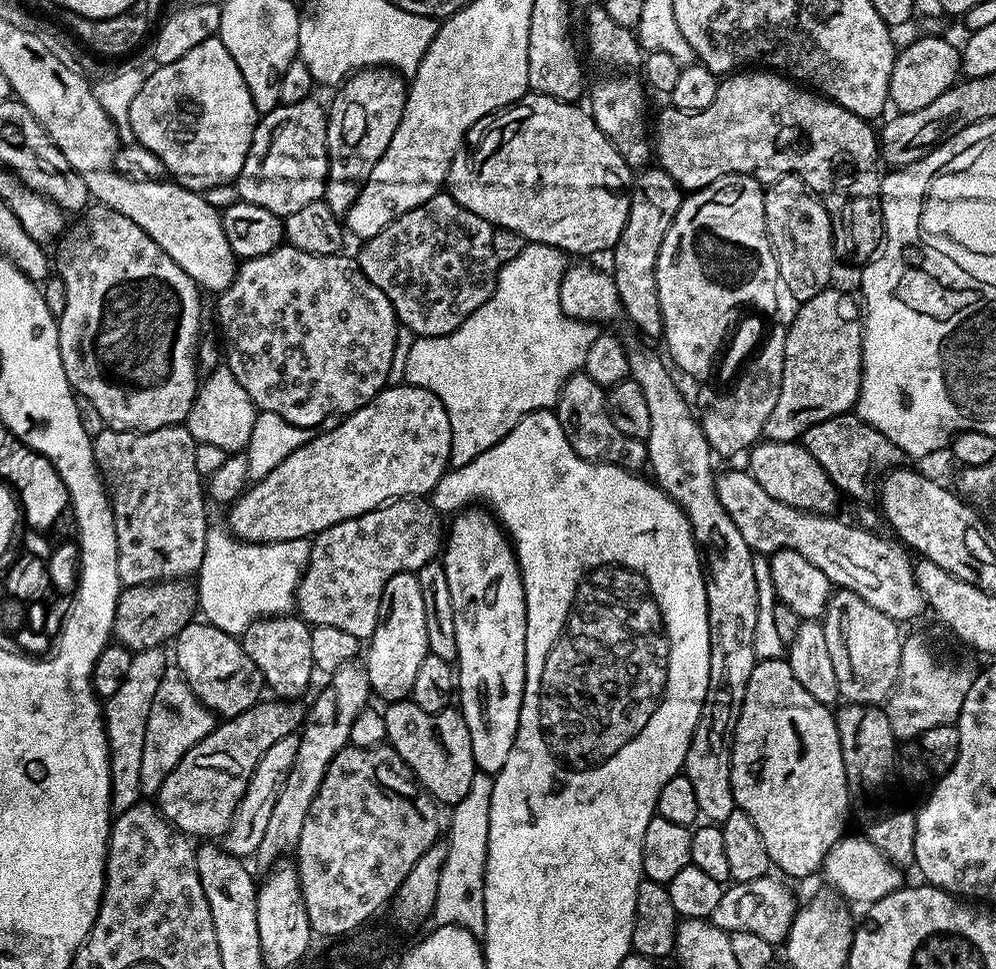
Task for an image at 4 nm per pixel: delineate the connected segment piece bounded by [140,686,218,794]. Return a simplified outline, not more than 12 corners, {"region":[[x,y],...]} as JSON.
{"region":[[162,686],[150,706],[140,791],[155,794],[218,720]]}

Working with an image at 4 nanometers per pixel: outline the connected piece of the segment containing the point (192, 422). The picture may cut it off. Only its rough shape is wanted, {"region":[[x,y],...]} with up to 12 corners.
{"region":[[227,366],[211,369],[186,427],[197,444],[244,452],[256,403]]}

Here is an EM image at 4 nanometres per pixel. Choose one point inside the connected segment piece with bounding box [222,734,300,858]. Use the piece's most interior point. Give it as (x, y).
(247, 828)

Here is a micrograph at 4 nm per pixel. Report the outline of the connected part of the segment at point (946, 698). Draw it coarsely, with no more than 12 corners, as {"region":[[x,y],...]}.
{"region":[[920,636],[901,646],[886,701],[897,738],[955,724],[973,673],[939,664]]}

